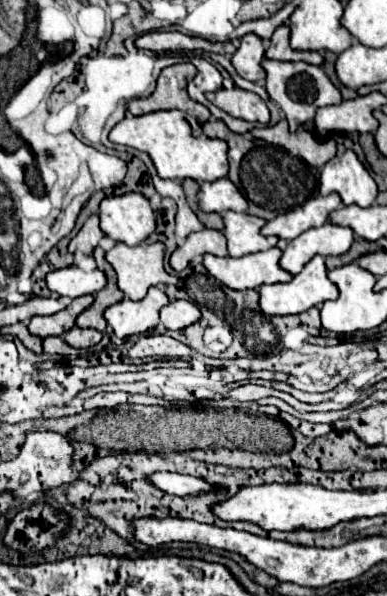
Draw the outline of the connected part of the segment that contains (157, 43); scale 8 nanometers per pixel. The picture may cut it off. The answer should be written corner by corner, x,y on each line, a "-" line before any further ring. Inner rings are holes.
151,31
135,39
139,49
149,51
195,51
203,49
209,53
225,53
223,43
211,43
201,37
191,37
179,31

